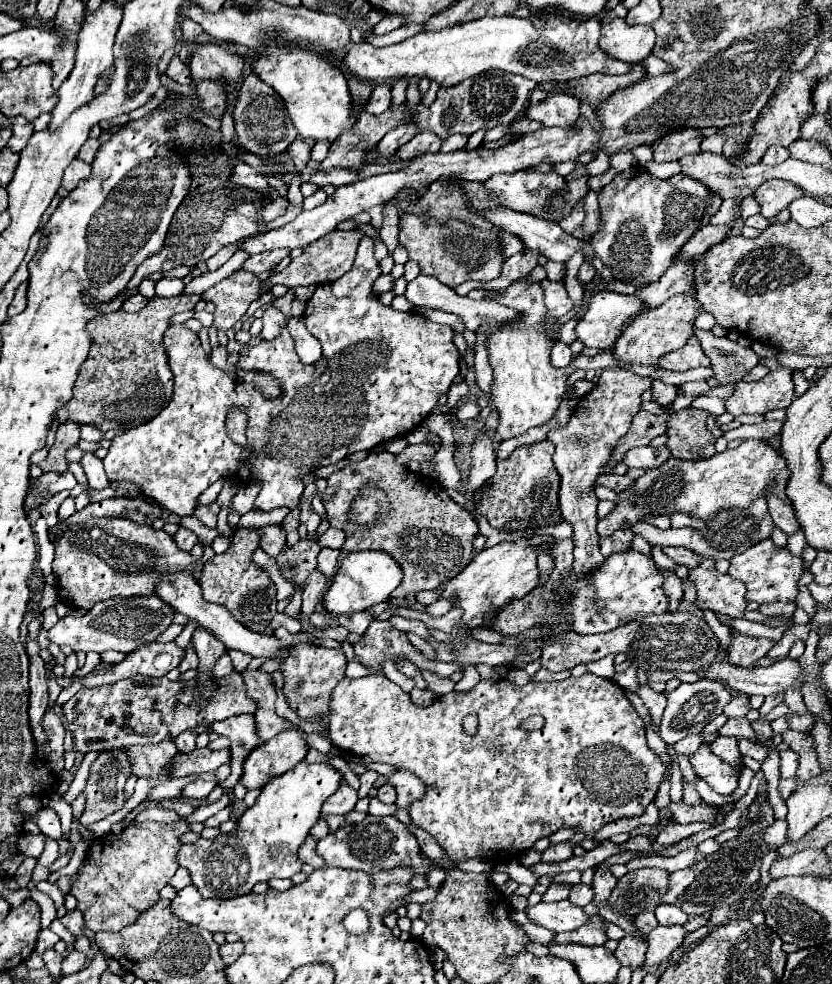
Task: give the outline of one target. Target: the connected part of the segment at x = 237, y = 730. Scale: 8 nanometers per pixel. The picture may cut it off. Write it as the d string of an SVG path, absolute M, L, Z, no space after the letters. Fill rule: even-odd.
M233 715L229 719L217 721L211 725L211 729L219 735L225 735L231 739L231 775L221 783L223 789L233 791L235 783L239 781L243 773L243 761L251 749L261 745L259 737L255 735L255 721L253 715Z

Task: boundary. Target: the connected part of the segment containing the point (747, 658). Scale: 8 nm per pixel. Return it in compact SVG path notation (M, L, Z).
M731 633L731 649L727 661L735 667L757 667L757 661L767 655L775 643L769 639L753 639L741 633Z

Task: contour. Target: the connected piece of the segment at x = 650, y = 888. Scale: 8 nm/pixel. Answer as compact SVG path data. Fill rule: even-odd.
M665 869L629 871L617 879L611 897L603 901L603 905L627 917L635 917L647 909L657 909L663 893L667 893L669 875L671 873Z

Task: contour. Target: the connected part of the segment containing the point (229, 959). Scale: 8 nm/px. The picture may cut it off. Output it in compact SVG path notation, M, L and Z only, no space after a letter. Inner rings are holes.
M241 941L221 945L221 957L223 957L225 965L231 965L231 963L241 955L241 953L243 953L243 943L241 943Z

